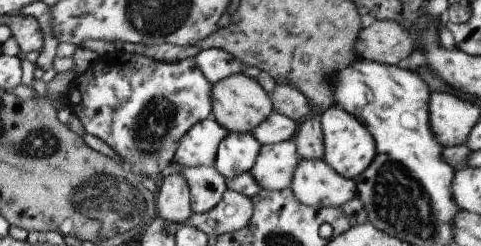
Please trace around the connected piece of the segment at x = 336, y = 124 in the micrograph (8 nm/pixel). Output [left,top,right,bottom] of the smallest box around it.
[318,106,375,179]

